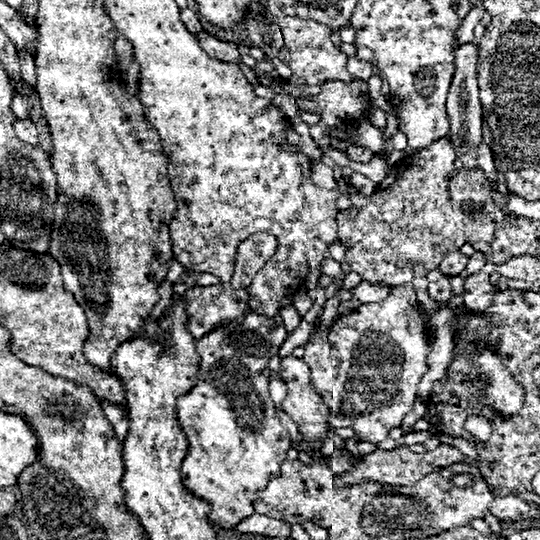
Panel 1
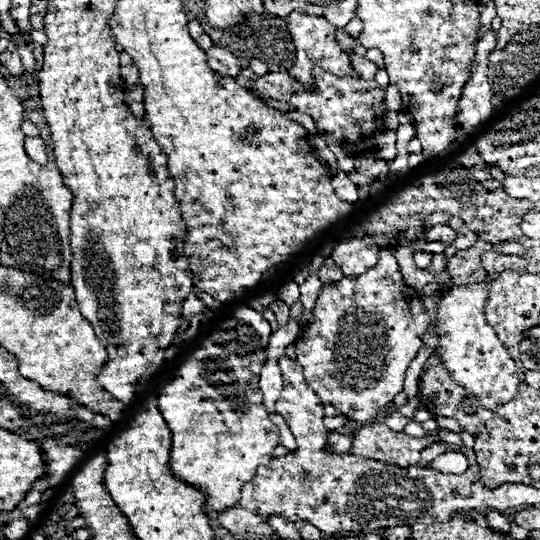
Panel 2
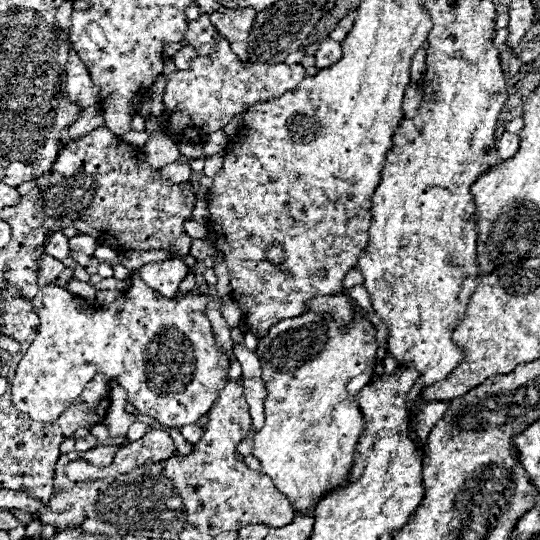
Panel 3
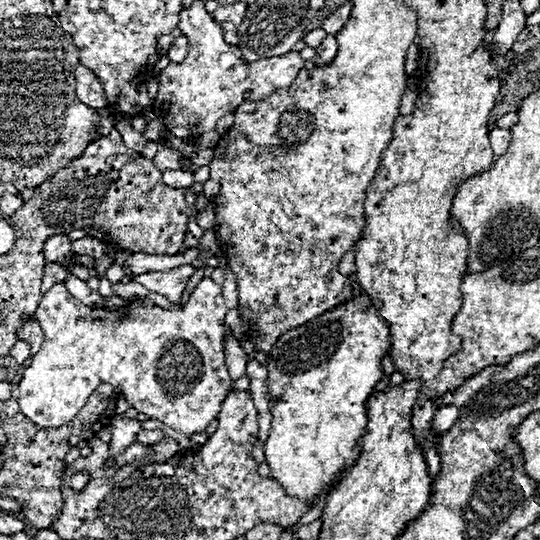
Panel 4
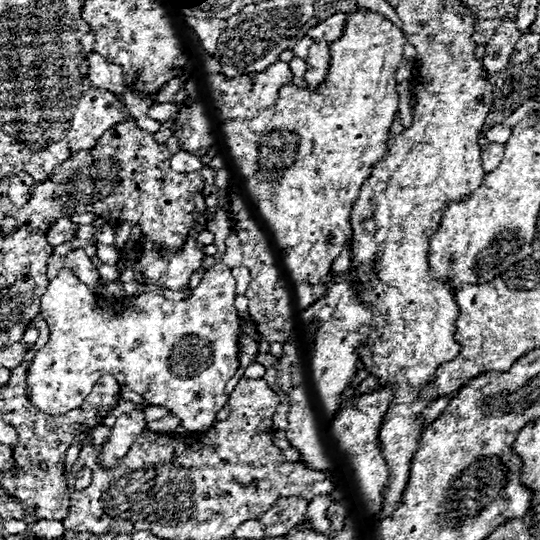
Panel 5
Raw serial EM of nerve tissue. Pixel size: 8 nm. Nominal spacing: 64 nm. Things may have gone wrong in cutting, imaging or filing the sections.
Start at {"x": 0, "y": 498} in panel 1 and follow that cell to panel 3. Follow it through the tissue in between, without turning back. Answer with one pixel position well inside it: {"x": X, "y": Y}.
{"x": 533, "y": 523}

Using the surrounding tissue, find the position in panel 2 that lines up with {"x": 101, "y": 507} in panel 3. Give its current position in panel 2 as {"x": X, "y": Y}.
{"x": 432, "y": 501}

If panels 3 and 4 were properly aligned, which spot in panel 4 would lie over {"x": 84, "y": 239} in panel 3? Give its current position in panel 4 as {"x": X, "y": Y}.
{"x": 90, "y": 245}

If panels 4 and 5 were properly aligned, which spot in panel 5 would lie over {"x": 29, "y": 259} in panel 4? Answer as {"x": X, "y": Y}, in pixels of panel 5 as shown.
{"x": 39, "y": 247}

